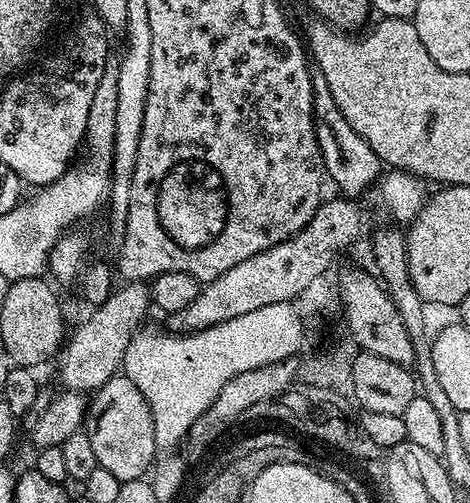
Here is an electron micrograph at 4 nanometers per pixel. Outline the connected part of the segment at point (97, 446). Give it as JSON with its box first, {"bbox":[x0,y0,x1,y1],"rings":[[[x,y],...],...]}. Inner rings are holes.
{"bbox":[85,373,156,482],"rings":[[[124,373],[109,378],[90,398],[85,430],[91,438],[98,466],[107,469],[121,482],[144,478],[149,472],[156,453],[154,417],[143,393]]]}

